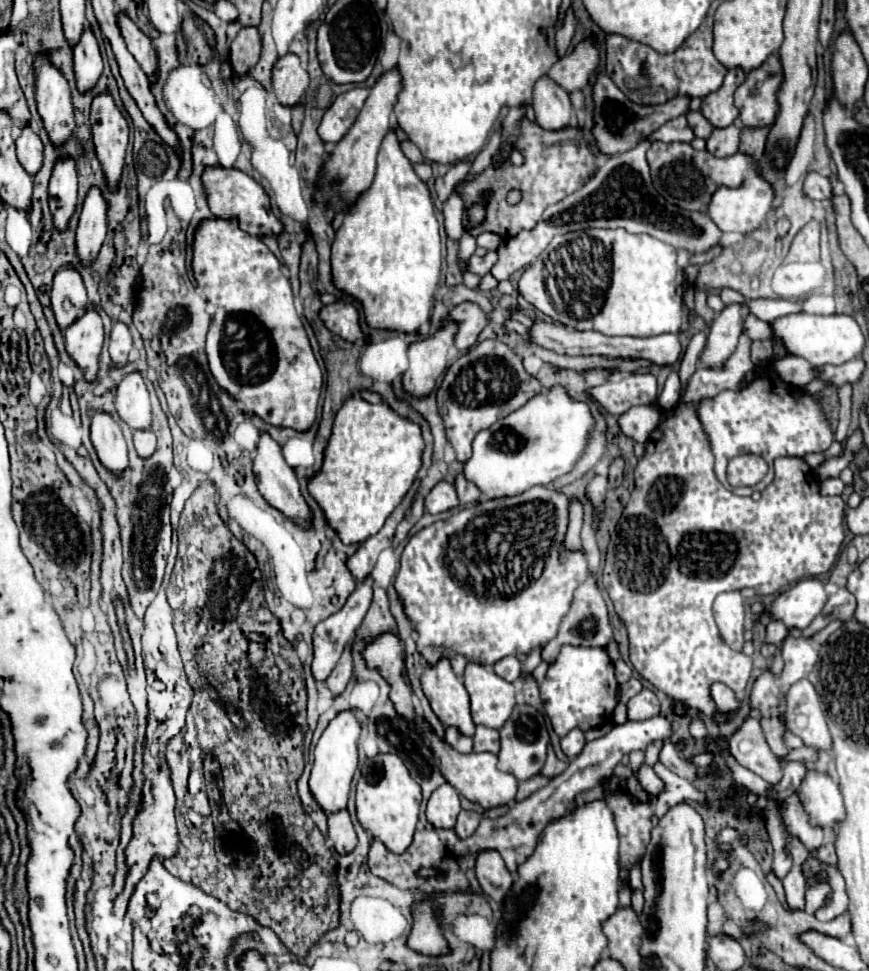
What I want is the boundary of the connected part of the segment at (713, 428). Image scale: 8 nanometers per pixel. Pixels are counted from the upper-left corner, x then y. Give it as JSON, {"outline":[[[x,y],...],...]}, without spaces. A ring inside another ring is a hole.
{"outline":[[[768,366],[760,376],[756,376],[742,390],[724,390],[714,400],[702,400],[698,408],[700,420],[710,436],[710,444],[716,456],[714,472],[718,480],[734,494],[750,496],[754,490],[764,490],[774,480],[774,460],[778,456],[798,456],[804,458],[810,452],[824,452],[834,440],[834,432],[828,416],[822,412],[816,396],[808,392],[794,394],[794,388],[786,384],[772,366]],[[740,454],[758,454],[770,466],[770,472],[762,482],[750,488],[732,488],[726,480],[726,464],[730,458]]]}

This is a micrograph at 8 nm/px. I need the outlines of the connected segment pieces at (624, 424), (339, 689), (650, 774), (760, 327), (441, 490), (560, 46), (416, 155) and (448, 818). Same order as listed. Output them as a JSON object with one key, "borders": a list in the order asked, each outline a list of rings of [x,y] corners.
{"borders":[[[[632,406],[628,412],[624,412],[618,418],[618,426],[622,434],[632,438],[634,442],[646,442],[652,434],[652,430],[660,424],[662,412],[652,406]]],[[[350,648],[342,654],[340,662],[336,664],[336,668],[332,670],[332,674],[326,678],[326,686],[330,688],[332,696],[340,696],[346,688],[346,684],[350,682],[352,678],[352,658],[350,658]]],[[[644,764],[644,768],[638,768],[636,778],[638,778],[640,784],[644,786],[644,790],[650,792],[650,794],[654,794],[654,796],[658,796],[658,794],[664,790],[664,782],[662,782],[662,780],[654,774],[654,770],[648,768],[646,764]]],[[[748,314],[744,322],[744,334],[748,334],[750,340],[768,340],[772,338],[772,328],[768,322],[762,322],[754,314]]],[[[444,480],[438,482],[438,484],[430,490],[430,494],[426,496],[426,500],[424,500],[424,508],[426,508],[426,512],[430,512],[430,514],[446,512],[446,510],[450,510],[450,508],[454,508],[454,506],[458,506],[456,490],[454,490],[452,484],[448,484],[448,482],[444,482]]],[[[568,10],[566,18],[564,18],[564,26],[556,32],[556,52],[558,52],[558,56],[566,54],[572,36],[574,36],[574,14],[572,14],[572,10]]],[[[402,141],[400,143],[401,149],[405,156],[414,163],[424,163],[424,157],[420,150],[411,141]]],[[[444,782],[432,792],[426,806],[426,818],[434,828],[454,828],[458,812],[460,812],[458,792],[448,782]]]]}

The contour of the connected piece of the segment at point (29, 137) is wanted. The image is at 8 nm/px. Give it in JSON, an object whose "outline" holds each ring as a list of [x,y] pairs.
{"outline":[[[30,126],[22,128],[22,134],[16,140],[16,154],[18,154],[18,162],[24,166],[24,170],[28,174],[36,174],[40,170],[40,166],[42,166],[42,142]]]}

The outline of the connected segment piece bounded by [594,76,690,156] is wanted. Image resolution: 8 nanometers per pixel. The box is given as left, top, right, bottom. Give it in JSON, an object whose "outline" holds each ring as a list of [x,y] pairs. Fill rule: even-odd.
{"outline":[[[598,76],[594,84],[594,106],[596,106],[594,110],[596,144],[600,152],[614,156],[634,148],[642,138],[646,138],[652,130],[658,130],[666,120],[686,114],[690,106],[690,96],[676,96],[666,104],[658,104],[658,106],[638,106],[638,104],[632,104],[608,76]]]}

